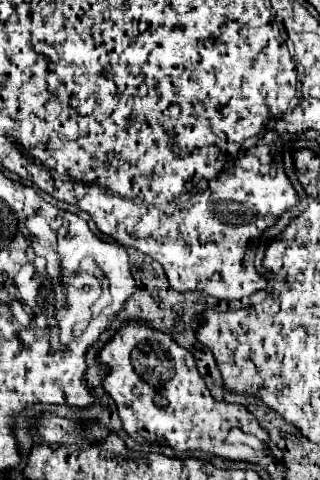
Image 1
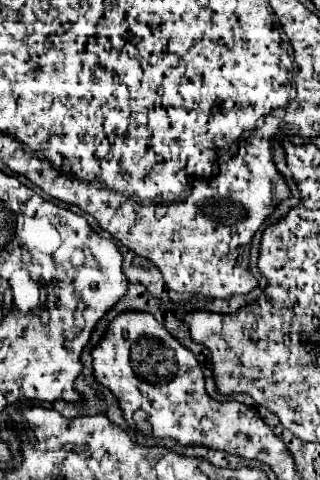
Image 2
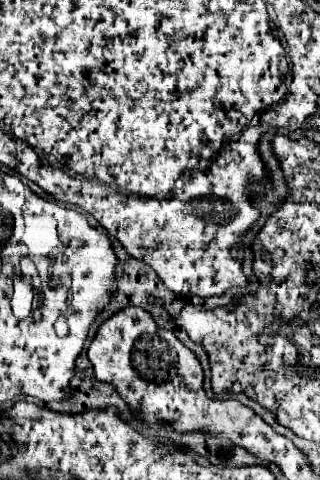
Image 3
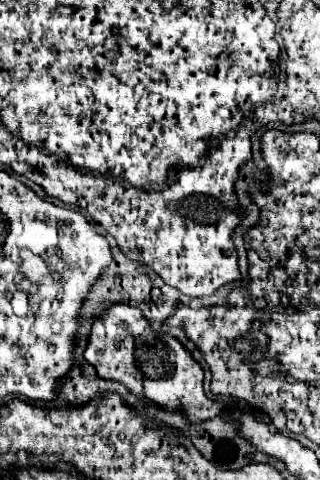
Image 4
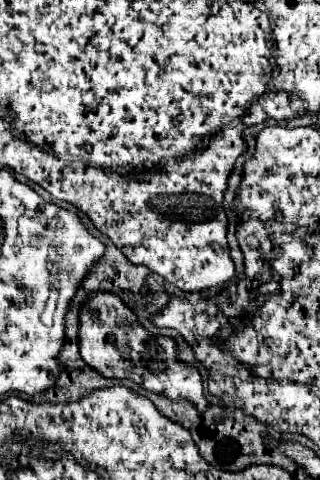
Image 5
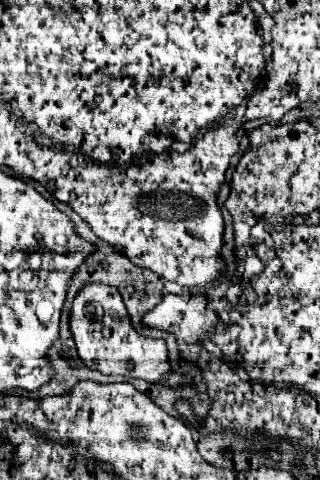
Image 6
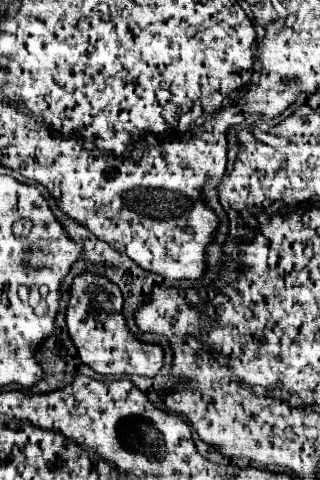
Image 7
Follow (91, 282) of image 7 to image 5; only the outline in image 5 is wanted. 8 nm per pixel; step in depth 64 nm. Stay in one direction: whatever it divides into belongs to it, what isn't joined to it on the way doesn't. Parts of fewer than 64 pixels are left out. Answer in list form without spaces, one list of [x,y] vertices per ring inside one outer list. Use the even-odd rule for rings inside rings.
[[[96,294],[80,310],[80,356],[82,360],[106,378],[132,380],[166,396],[168,400],[190,400],[198,414],[208,410],[208,400],[202,394],[202,376],[196,366],[178,358],[178,346],[170,336],[152,336],[140,322],[136,312],[114,294]]]

